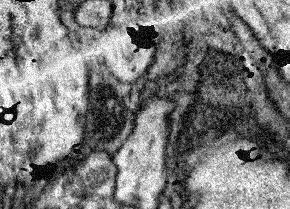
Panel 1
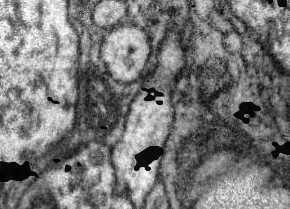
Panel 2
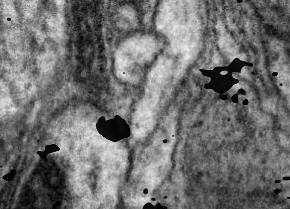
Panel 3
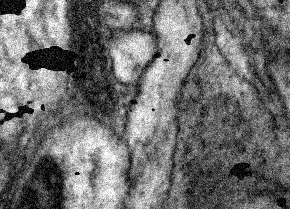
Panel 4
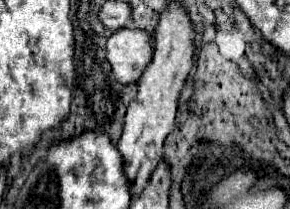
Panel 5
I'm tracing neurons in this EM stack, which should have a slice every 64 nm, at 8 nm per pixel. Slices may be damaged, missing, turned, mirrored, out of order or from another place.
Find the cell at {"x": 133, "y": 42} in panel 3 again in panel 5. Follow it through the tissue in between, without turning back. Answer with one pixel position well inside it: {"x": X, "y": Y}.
{"x": 129, "y": 51}

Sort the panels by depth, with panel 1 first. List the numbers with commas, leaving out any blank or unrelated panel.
1, 2, 5, 4, 3

